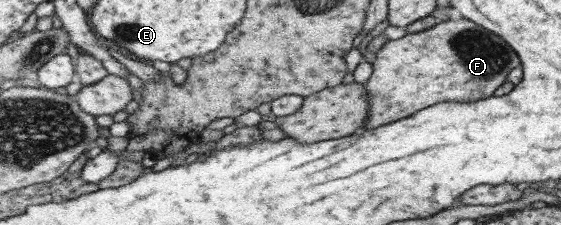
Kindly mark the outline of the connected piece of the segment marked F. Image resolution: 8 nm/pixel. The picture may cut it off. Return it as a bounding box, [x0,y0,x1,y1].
[360,17,520,132]

